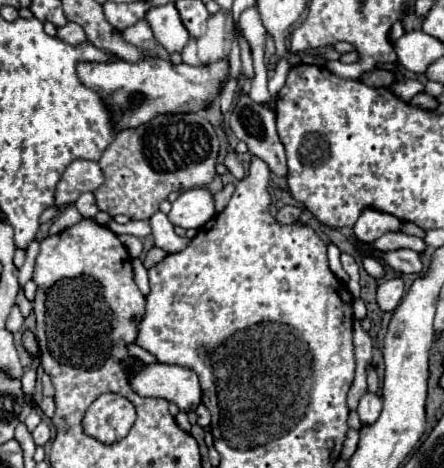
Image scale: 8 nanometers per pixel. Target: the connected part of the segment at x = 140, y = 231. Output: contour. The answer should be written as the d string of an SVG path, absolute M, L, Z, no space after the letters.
M115 220L109 222L109 228L115 234L133 234L137 238L145 238L151 234L151 224L149 220L137 220L137 222L127 222L127 224L117 224Z

